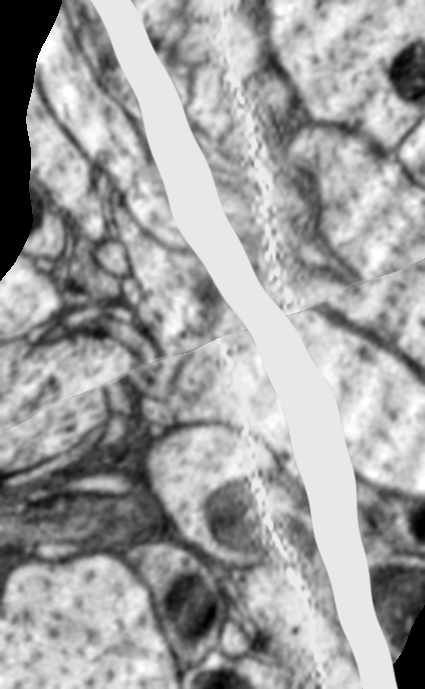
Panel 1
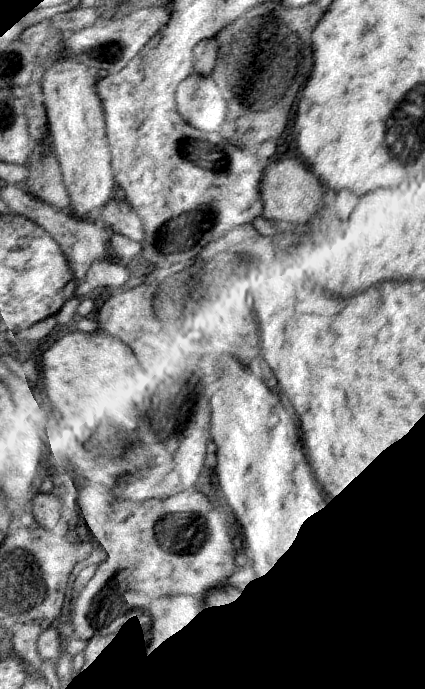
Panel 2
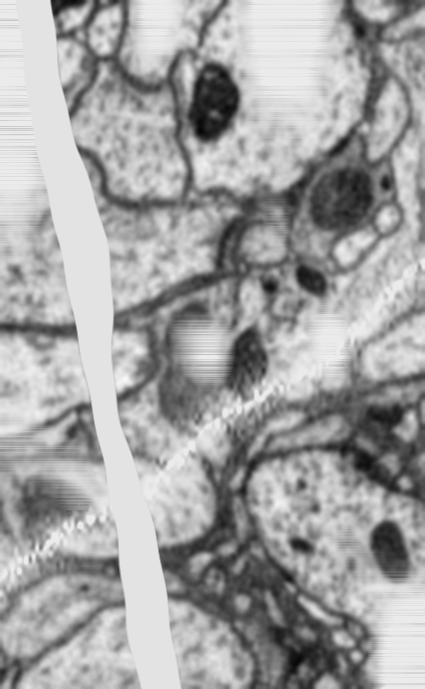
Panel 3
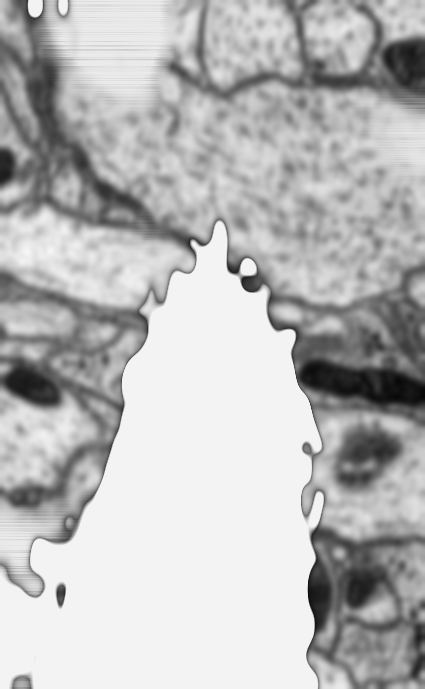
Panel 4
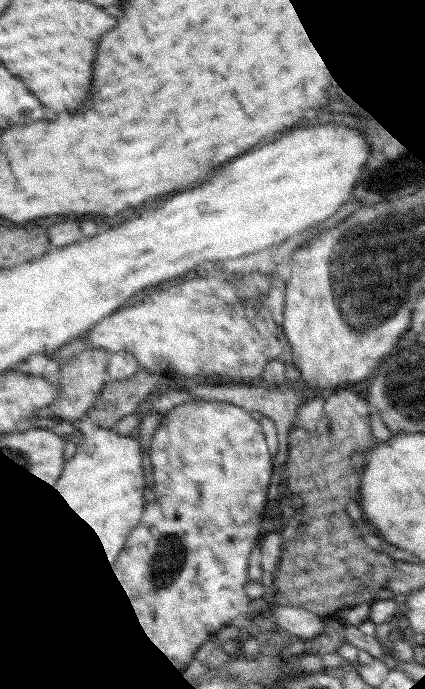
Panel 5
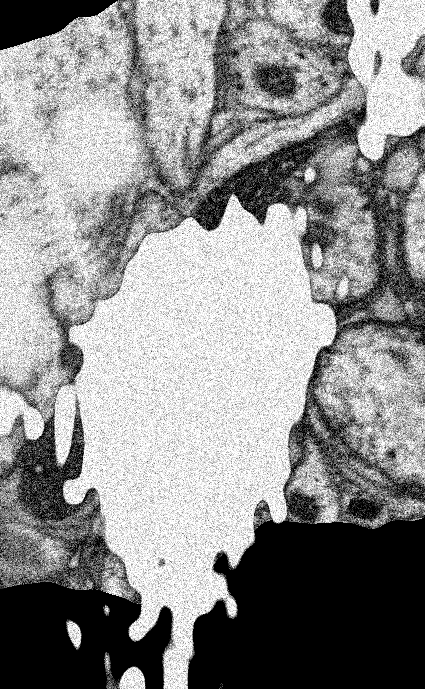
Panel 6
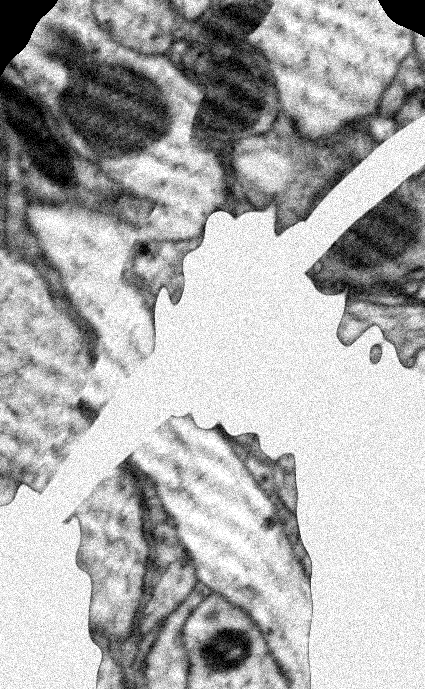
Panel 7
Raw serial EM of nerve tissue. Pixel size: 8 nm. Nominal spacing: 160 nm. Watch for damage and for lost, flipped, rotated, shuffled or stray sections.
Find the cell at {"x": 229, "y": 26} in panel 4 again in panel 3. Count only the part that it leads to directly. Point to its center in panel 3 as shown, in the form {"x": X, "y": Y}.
{"x": 131, "y": 131}

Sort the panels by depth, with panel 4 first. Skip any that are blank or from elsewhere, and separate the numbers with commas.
4, 7, 5, 1, 3, 2, 6

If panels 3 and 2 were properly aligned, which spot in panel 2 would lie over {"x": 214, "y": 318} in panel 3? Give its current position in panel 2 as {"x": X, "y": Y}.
{"x": 233, "y": 266}

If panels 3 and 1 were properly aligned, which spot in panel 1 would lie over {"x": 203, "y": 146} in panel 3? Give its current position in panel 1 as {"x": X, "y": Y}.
{"x": 399, "y": 128}

